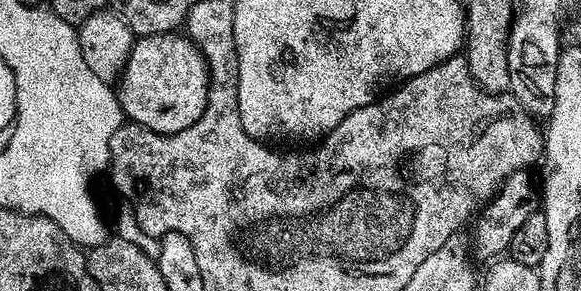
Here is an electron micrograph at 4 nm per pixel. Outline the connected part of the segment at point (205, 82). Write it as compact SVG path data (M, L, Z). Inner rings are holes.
M184 33L146 34L134 41L129 53L129 60L121 71L119 87L116 91L117 101L121 104L122 115L127 116L130 123L147 128L156 134L174 134L183 132L203 116L207 108L209 95L209 66L199 48Z

